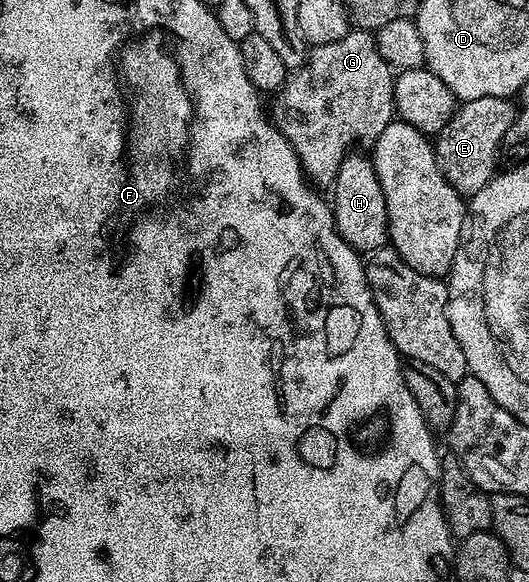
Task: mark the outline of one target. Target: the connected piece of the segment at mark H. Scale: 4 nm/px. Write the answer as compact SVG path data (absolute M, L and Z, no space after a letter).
M351 151L343 159L331 192L333 217L341 234L348 239L353 248L362 255L374 253L379 247L389 244L389 220L383 187L375 175L375 167L368 156Z

